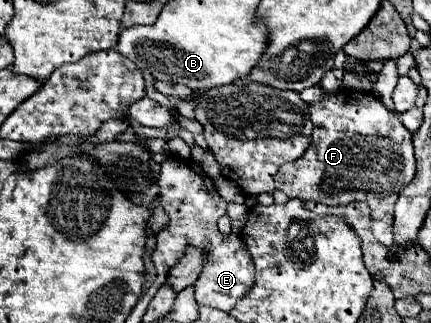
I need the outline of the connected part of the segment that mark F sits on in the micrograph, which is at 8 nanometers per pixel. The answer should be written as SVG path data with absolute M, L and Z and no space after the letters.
M339 90L337 94L327 94L323 102L311 104L311 122L313 136L311 144L301 158L295 162L287 162L275 174L275 188L283 190L289 198L313 200L327 206L341 206L351 202L367 202L373 214L373 234L375 238L391 246L393 244L393 206L399 192L413 180L415 176L415 156L413 156L413 140L411 132L401 124L401 114L389 110L377 94L361 92L361 90Z

